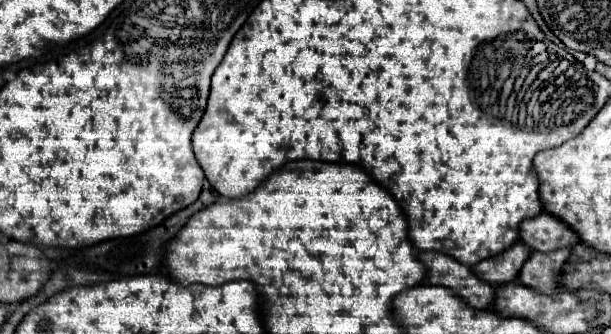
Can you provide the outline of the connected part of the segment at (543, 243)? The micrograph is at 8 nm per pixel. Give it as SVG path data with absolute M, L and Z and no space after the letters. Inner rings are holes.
M540 213L536 215L536 219L524 219L520 223L520 241L524 245L528 245L532 251L556 251L562 247L574 247L578 243L576 233L560 223L560 219L556 219L550 213Z

